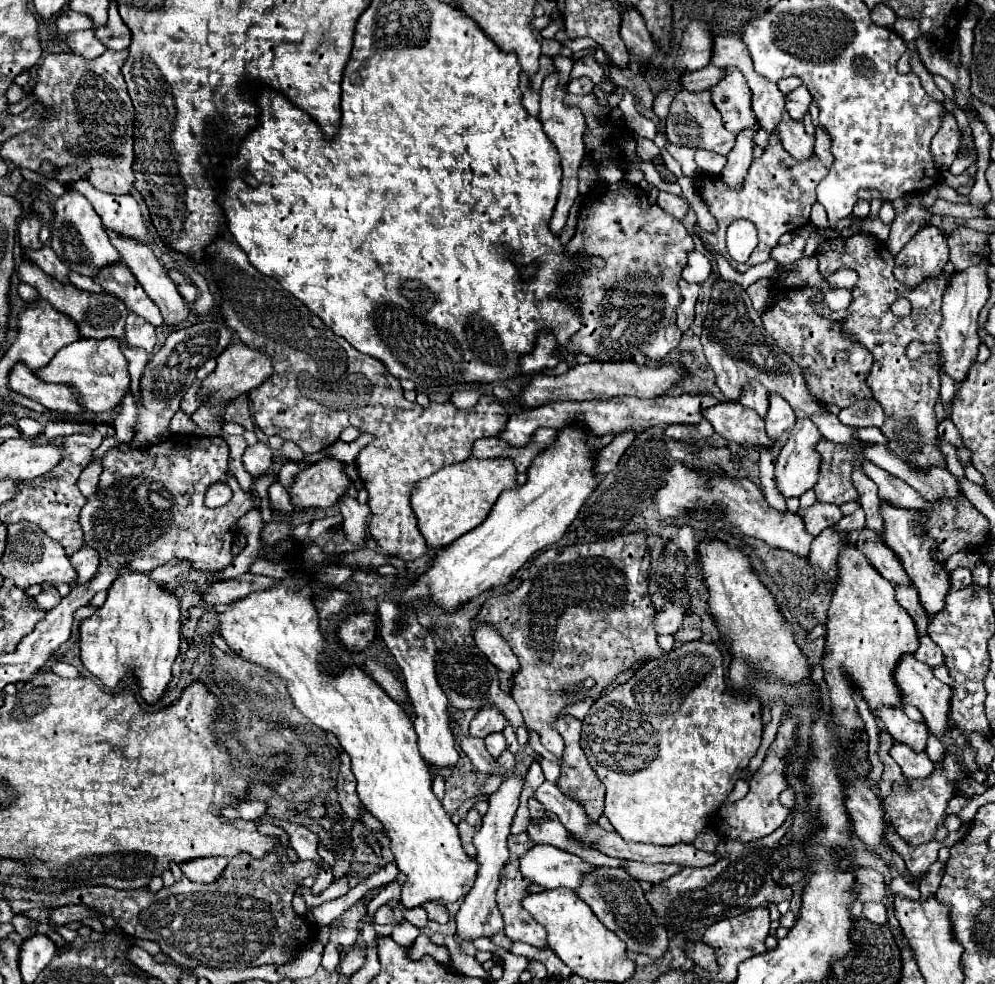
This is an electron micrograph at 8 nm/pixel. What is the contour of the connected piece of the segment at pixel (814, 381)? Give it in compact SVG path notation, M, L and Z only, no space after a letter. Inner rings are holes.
M777 287L773 289L773 293L777 293L777 299L761 315L763 327L775 339L775 343L779 343L779 347L783 347L783 351L787 351L787 355L791 355L795 363L799 363L811 395L821 403L835 404L840 408L848 407L855 401L873 399L866 383L867 371L871 369L871 353L859 347L855 339L843 339L843 335L839 335L839 321L817 313L813 299L823 301L823 293L815 287Z

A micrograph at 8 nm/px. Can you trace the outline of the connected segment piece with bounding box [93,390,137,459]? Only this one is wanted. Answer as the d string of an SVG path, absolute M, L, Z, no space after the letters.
M129 390L124 396L121 403L121 413L117 415L113 427L115 427L115 437L107 437L103 439L101 447L93 451L93 457L103 457L105 451L109 451L111 447L117 447L121 443L129 443L131 437L133 437L133 425L135 425L135 419L137 419L137 405L133 398L131 390Z

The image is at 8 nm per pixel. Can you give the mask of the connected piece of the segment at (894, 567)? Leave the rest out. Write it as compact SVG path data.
M863 527L857 535L855 545L863 551L863 555L867 555L869 563L879 571L881 577L885 577L895 585L911 585L899 557L889 547L885 547L885 543L879 539L879 535L873 529Z

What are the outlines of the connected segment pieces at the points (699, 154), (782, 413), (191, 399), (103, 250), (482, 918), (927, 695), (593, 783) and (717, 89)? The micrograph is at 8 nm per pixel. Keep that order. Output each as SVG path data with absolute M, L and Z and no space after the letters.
M697 149L695 151L695 163L703 175L719 175L719 171L727 163L727 157L717 155L713 151L707 151L707 149Z
M769 395L769 411L765 415L767 435L777 441L793 423L795 413L791 411L791 405L781 395Z
M197 379L195 383L191 385L191 389L187 391L187 395L183 397L183 401L181 401L181 411L183 411L183 413L191 415L191 413L193 413L193 411L199 407L199 397L197 397L199 387L201 387L201 381Z
M67 189L61 197L57 197L53 205L53 221L51 221L51 247L67 263L71 271L77 271L81 275L93 277L97 271L105 265L111 265L119 261L119 253L115 247L109 243L109 237L103 229L103 223L91 203L79 195L75 189Z
M523 761L515 763L515 771L513 775L505 777L501 787L489 797L489 809L483 815L483 825L481 829L475 833L473 843L477 847L477 863L479 863L479 873L475 879L473 889L469 891L469 895L463 899L461 909L455 917L457 923L457 935L465 941L475 941L479 937L491 937L503 931L503 919L501 913L497 909L495 903L495 889L499 887L499 871L503 869L503 865L507 863L509 857L509 849L507 849L507 837L509 837L509 827L511 827L511 819L519 807L519 795L523 791L523 779L527 775L527 769L523 765Z
M905 655L901 659L901 663L897 665L895 669L895 681L897 685L901 687L901 693L903 693L903 703L907 705L915 705L921 713L923 713L923 719L925 719L925 725L929 729L931 735L935 735L943 747L945 747L945 753L951 753L951 755L959 755L959 751L963 751L963 747L967 745L965 743L965 735L961 731L955 731L955 727L951 727L947 723L947 711L951 707L951 687L941 683L933 671L925 665L925 663L919 663L913 655Z
M567 715L567 717L561 717L561 719L555 723L555 729L559 731L559 735L561 735L563 741L565 741L565 751L563 751L563 757L561 757L561 761L563 761L563 763L561 763L561 775L559 775L559 779L557 779L557 787L559 787L563 793L567 793L571 799L579 801L579 803L583 805L583 809L585 809L589 821L591 821L591 823L597 823L597 819L599 819L601 813L603 813L603 795L605 795L605 791L603 791L603 783L597 779L595 771L593 771L593 769L589 767L589 763L587 763L585 753L583 753L581 747L579 747L581 721Z
M727 67L727 79L711 89L711 97L723 117L723 125L731 133L737 135L751 127L751 123L757 123L755 113L751 111L751 91L737 67Z

